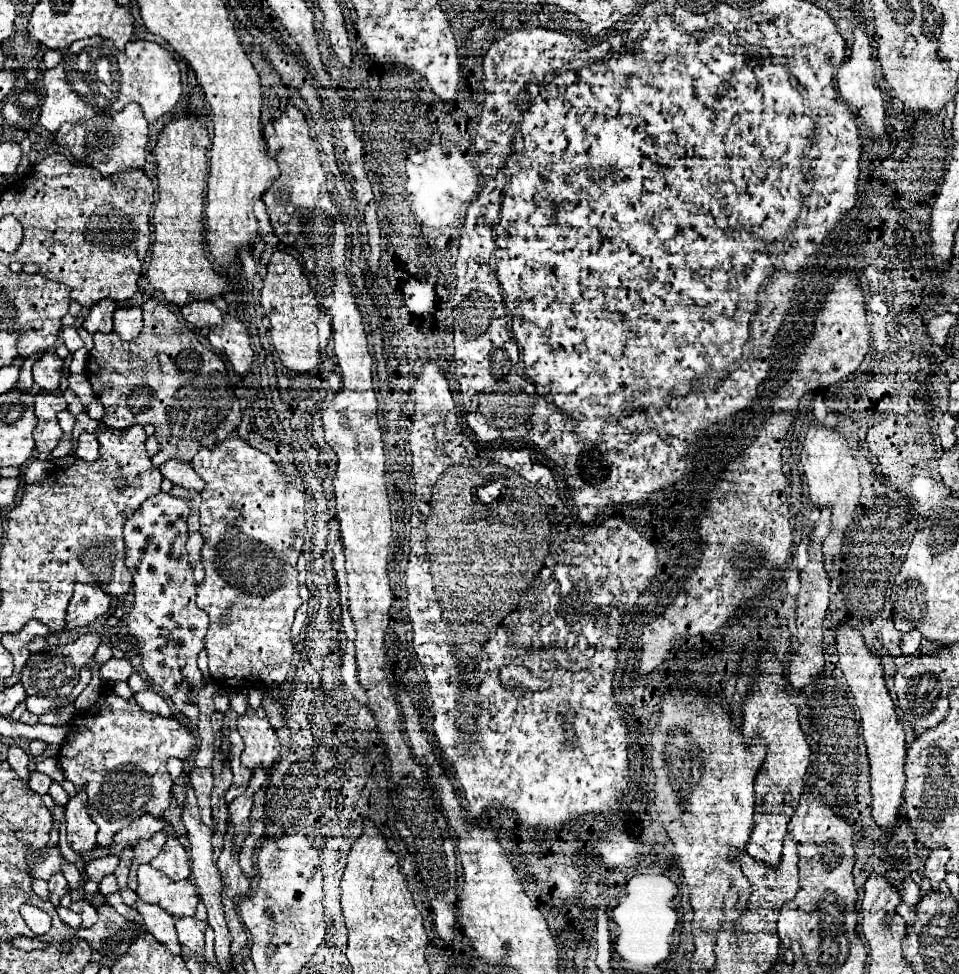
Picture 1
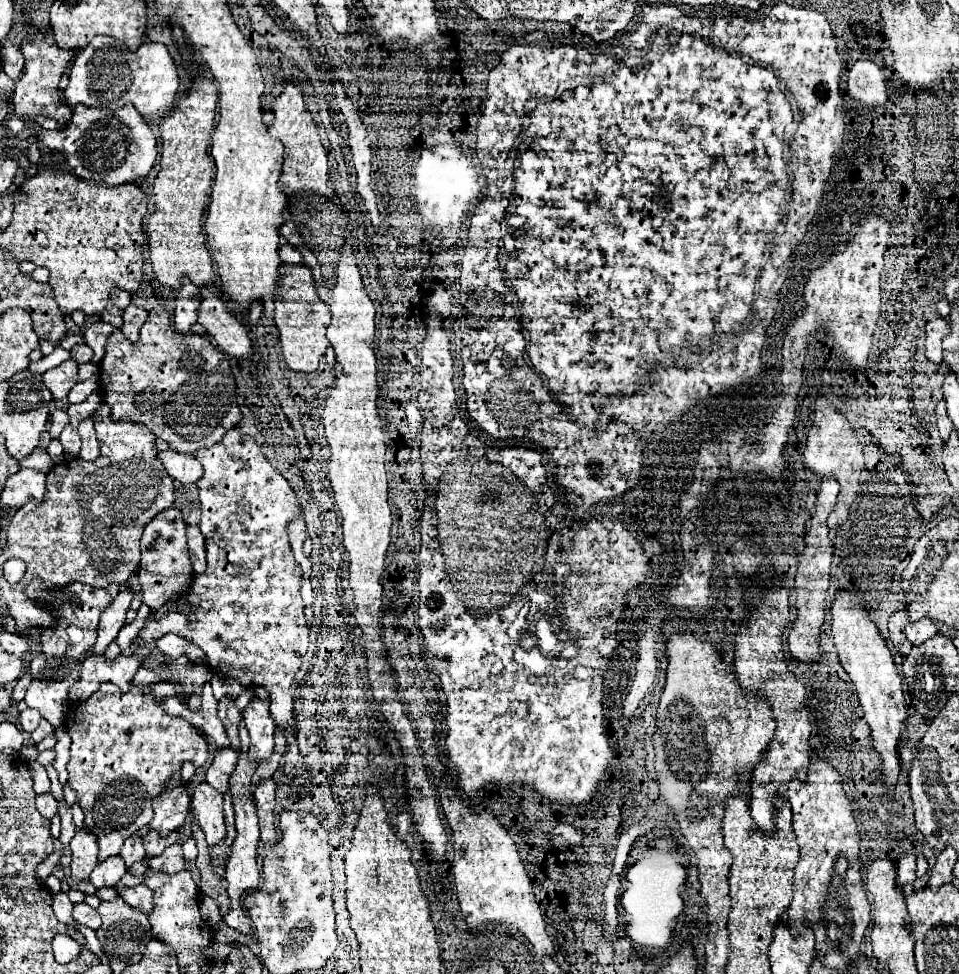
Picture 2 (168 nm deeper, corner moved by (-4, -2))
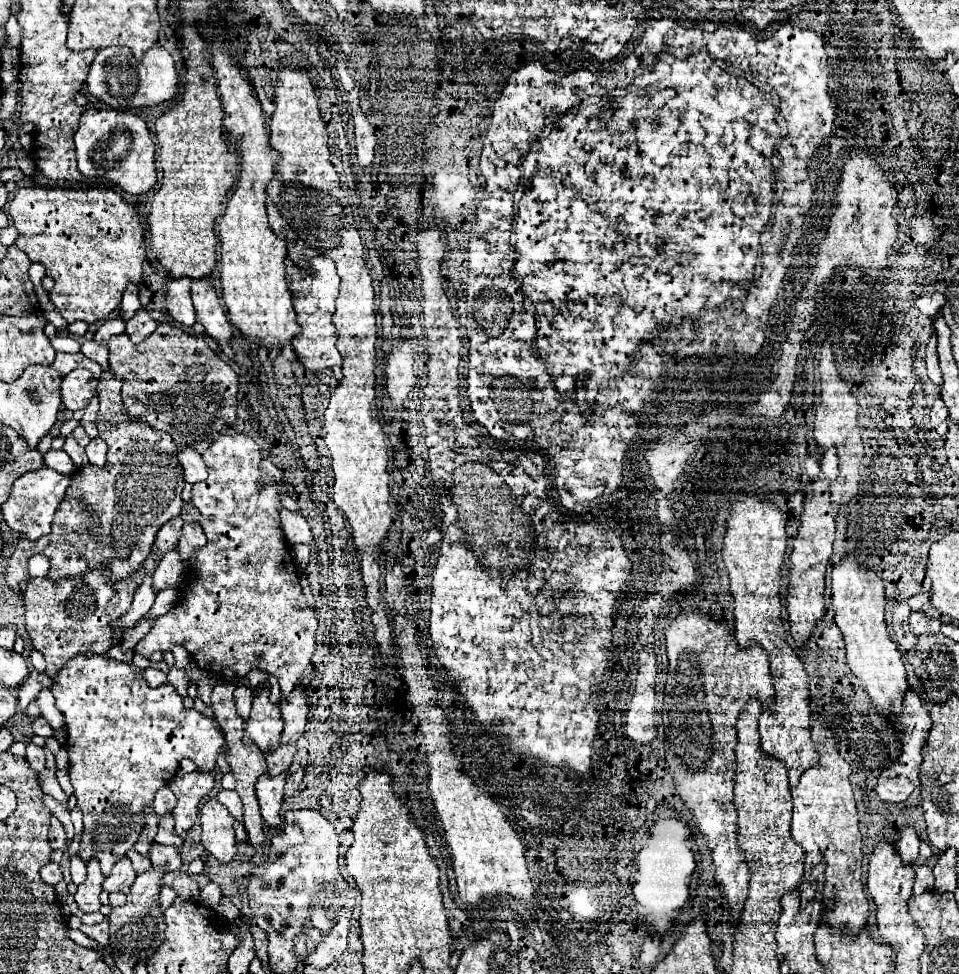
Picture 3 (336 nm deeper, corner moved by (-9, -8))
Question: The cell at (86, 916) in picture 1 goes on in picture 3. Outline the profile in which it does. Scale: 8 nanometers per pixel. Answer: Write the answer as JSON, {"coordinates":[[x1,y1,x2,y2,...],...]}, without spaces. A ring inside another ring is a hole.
{"coordinates":[[105,921,105,923,99,923,99,925,81,925,81,931,83,931,89,939,97,941,101,947,109,943,109,923,107,923,107,921]]}

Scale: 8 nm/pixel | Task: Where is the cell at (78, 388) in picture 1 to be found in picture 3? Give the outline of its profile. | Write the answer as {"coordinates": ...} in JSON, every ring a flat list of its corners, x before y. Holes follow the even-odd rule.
{"coordinates":[[95,437,91,439,91,443,85,447,87,451,87,457,89,457,89,463,91,465,105,465,105,457,107,457,107,443,101,439,101,437]]}

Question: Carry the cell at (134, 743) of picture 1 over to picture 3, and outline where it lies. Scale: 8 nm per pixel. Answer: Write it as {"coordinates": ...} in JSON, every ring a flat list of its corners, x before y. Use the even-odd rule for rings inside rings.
{"coordinates":[[77,655,73,659,69,659,65,663,65,667,59,671,55,683,51,685,51,693,55,697,55,705,57,709,63,713,65,717,65,729,67,729,67,753,69,753,69,777,71,777,71,783,75,787,75,797,77,797,77,807,81,809,83,813,83,835,81,835,81,849,79,849,79,857,89,863,91,859,97,859,101,863,101,873,107,877,111,873,111,867,135,845,137,837,139,837,139,831,141,831,141,809,145,809,145,805,149,805,149,809,153,809,153,797,155,793,167,783,167,779,173,779,175,773,177,773,177,767,179,767,179,761,183,757,189,757,193,763,197,763,199,769,205,769,205,771,213,771,215,769,215,761,217,761,217,755,223,747,223,731,221,727,215,723,215,719,211,717,205,717,203,713,195,711,195,709,185,709,183,707,183,701,181,697,177,695,175,687,171,683,165,683,161,687,149,687,141,675,141,669,135,667,133,663,119,663,107,655]]}

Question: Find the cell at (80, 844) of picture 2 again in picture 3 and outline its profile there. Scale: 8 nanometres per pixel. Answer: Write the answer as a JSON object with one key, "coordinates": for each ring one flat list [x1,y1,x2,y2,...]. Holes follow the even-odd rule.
{"coordinates":[[91,861,91,865,87,867,87,881,79,885,75,897,77,907,83,913,95,913,101,909,101,901,99,901,99,893,101,893,101,883,103,883,103,875,101,869,95,861]]}

